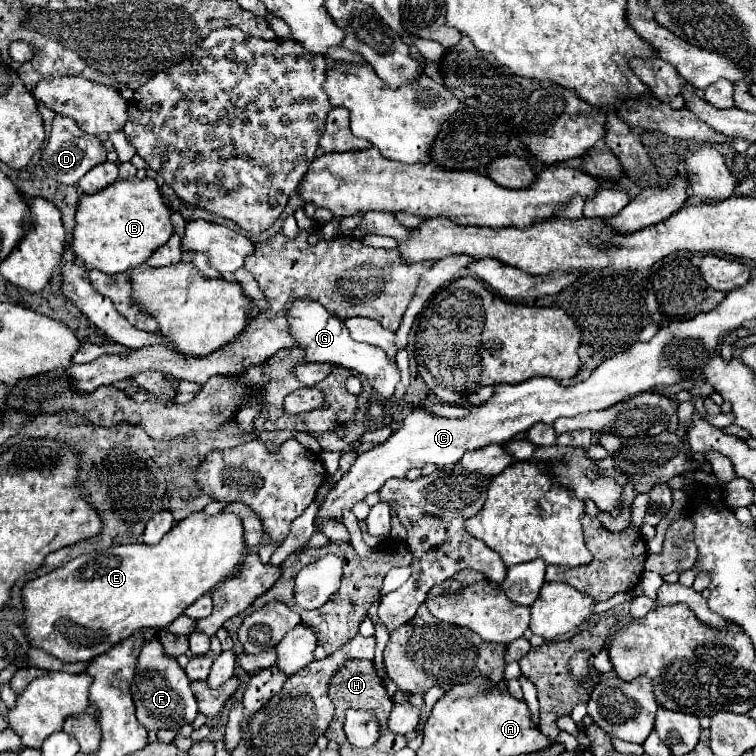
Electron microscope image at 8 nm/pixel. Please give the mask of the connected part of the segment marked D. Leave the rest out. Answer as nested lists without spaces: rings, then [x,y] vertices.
[[[56,114],[54,124],[52,124],[52,132],[48,138],[46,148],[42,150],[42,170],[46,172],[48,178],[58,180],[62,184],[76,184],[88,170],[92,170],[94,166],[106,162],[106,150],[102,146],[102,142],[98,140],[98,136],[90,136],[86,132],[82,132],[76,122],[68,116],[60,116]]]

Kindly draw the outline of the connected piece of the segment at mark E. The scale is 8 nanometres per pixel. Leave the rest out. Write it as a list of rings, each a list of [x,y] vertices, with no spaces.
[[[194,512],[178,522],[158,544],[128,544],[110,546],[104,550],[82,554],[50,574],[34,578],[22,588],[24,626],[30,646],[48,652],[62,662],[90,662],[98,654],[110,650],[114,644],[126,640],[142,628],[162,628],[176,620],[196,598],[214,590],[214,586],[238,570],[242,564],[246,544],[242,538],[242,522],[238,516],[220,512],[208,516]]]

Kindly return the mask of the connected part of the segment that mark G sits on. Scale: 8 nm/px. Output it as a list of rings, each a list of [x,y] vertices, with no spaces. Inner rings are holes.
[[[310,298],[292,302],[286,318],[288,318],[288,332],[296,340],[296,346],[304,350],[306,362],[330,362],[330,364],[338,364],[344,368],[352,368],[358,374],[364,374],[368,378],[368,382],[372,384],[372,388],[386,402],[392,404],[392,394],[394,394],[396,384],[400,382],[400,372],[398,372],[396,362],[388,360],[388,356],[382,348],[352,340],[346,326],[342,324],[342,320],[336,318],[334,314],[330,314],[322,304],[318,304],[316,300],[310,300]]]

